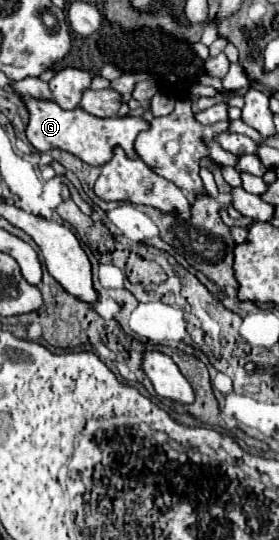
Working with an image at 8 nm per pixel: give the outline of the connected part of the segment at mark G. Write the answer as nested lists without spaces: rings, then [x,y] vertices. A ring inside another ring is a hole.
[[[23,98],[27,112],[29,112],[29,124],[27,124],[27,140],[39,150],[47,152],[53,148],[65,150],[83,162],[91,166],[101,166],[111,160],[113,148],[121,146],[129,158],[137,158],[133,150],[133,142],[137,134],[145,128],[149,128],[147,120],[127,116],[127,118],[97,118],[87,114],[83,108],[75,110],[63,110],[55,100],[39,100],[39,98]]]

